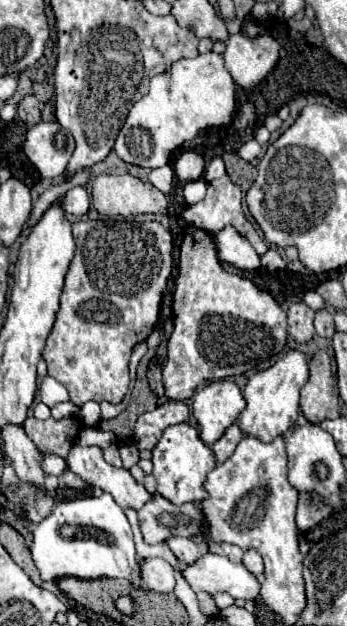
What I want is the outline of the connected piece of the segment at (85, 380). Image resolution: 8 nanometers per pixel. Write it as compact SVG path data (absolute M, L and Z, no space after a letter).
M77 220L73 224L73 236L75 236L75 244L77 244L77 252L75 252L75 258L69 266L69 272L65 276L65 288L63 288L63 294L61 294L61 308L57 312L57 318L55 318L55 324L51 328L51 334L47 338L47 344L45 344L45 350L43 350L43 360L47 362L47 370L49 370L49 376L53 376L55 380L59 380L67 390L69 390L69 400L71 404L75 406L83 406L85 402L89 400L95 400L95 402L111 402L111 404L119 404L129 388L129 356L131 356L131 350L133 346L137 346L139 342L147 340L147 336L153 332L153 326L159 318L159 306L161 306L161 298L163 298L163 292L167 288L167 280L171 276L171 250L173 250L173 242L171 242L171 234L169 230L165 230L159 222L121 222L121 220Z

